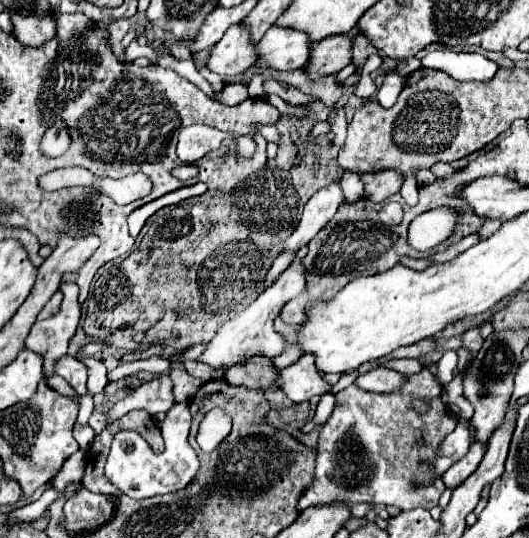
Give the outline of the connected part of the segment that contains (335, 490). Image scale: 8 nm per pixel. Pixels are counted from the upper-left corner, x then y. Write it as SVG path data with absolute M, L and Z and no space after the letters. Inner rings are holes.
M422 368L418 374L408 376L408 382L402 384L402 388L398 388L390 394L366 392L356 386L348 386L342 392L338 392L336 408L320 432L314 482L308 488L308 492L302 496L302 502L298 502L298 510L304 510L314 504L328 504L334 500L372 502L372 504L382 504L382 506L393 505L398 506L401 511L416 508L432 510L436 507L440 496L446 489L442 478L434 476L430 480L430 484L426 484L426 486L416 484L414 478L432 470L432 464L440 450L440 444L454 430L454 424L456 424L456 420L452 420L446 414L446 406L438 400L440 390L442 390L442 384L436 380L436 376L430 374L428 368ZM414 398L430 398L432 400L432 406L424 416L418 416L414 410L410 410L410 402Z

